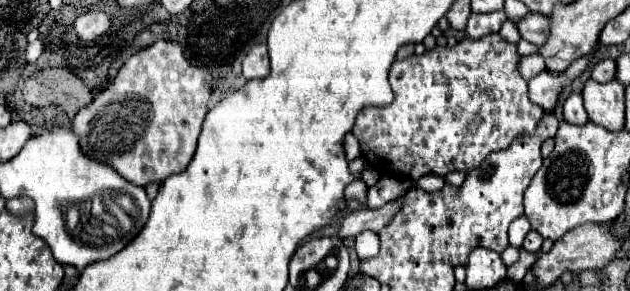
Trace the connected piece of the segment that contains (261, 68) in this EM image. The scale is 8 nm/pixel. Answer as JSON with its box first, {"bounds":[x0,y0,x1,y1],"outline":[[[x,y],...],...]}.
{"bounds":[243,44,269,80],"outline":[[[263,44],[253,46],[243,60],[243,76],[247,80],[253,80],[253,78],[265,78],[267,74],[269,74],[267,46],[263,46]]]}

